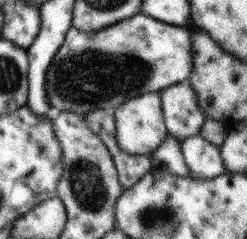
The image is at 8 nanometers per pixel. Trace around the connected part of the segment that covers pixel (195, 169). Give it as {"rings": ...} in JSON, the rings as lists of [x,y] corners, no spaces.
{"rings":[[[199,134],[186,138],[181,144],[181,151],[190,177],[194,179],[211,180],[226,172],[219,147],[210,144]]]}

